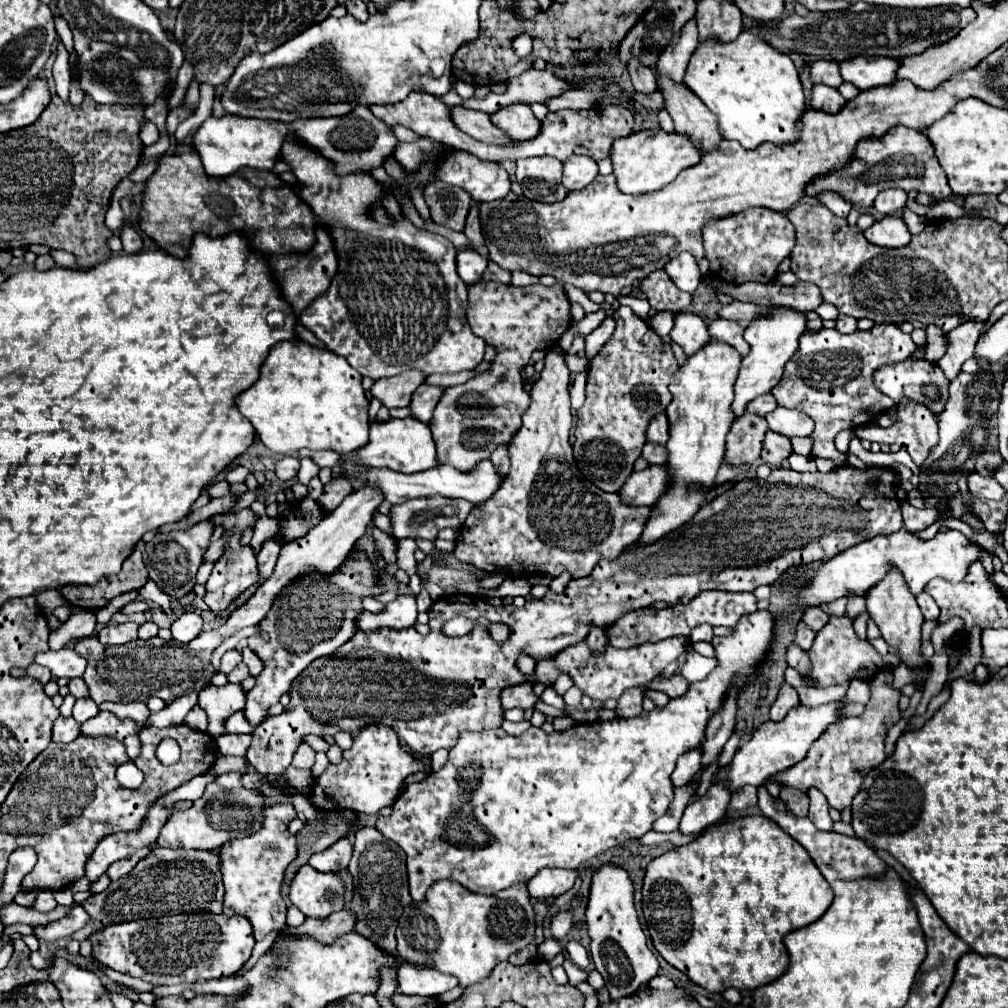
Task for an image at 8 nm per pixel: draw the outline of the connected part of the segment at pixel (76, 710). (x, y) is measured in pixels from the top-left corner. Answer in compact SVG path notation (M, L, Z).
M90 697L78 698L72 708L72 718L76 718L76 722L80 724L94 718L96 714L98 714L98 706Z

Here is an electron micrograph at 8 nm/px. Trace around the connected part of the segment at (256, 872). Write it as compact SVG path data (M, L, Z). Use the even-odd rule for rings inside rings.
M288 796L288 804L274 804L270 802L270 806L266 806L266 818L262 824L262 830L258 830L256 834L248 836L248 838L240 838L240 840L232 840L226 842L218 854L222 858L222 866L220 870L224 870L224 886L226 886L226 896L224 896L224 914L226 916L246 916L254 928L254 940L262 940L270 930L282 930L286 926L286 904L280 896L282 890L282 880L284 880L284 870L288 868L288 864L296 858L296 838L288 832L288 822L292 818L296 818L296 810L290 804L290 796Z

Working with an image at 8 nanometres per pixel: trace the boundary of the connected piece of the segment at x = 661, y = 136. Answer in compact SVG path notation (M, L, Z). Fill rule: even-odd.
M654 128L654 130L640 130L626 138L616 140L610 158L620 190L624 194L644 194L660 190L662 186L670 184L684 168L698 164L702 152L694 146L694 142L686 134L678 132L668 134L662 128Z

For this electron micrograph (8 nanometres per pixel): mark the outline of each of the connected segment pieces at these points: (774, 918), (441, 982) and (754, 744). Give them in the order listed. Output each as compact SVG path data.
M764 816L714 824L698 840L662 854L648 866L642 888L642 912L654 948L670 966L712 994L722 994L728 988L756 990L778 980L790 964L782 938L816 922L832 900L834 892L828 890L828 882L816 870L808 852Z
M404 964L398 972L398 990L402 994L418 996L440 996L458 986L456 976L442 974L438 970L416 970L410 964Z
M842 700L828 702L828 704L822 704L822 706L816 706L816 708L808 708L804 704L798 704L796 708L792 708L786 714L786 718L782 722L764 722L752 734L752 738L736 752L732 762L726 768L720 770L718 778L730 790L736 790L736 788L746 786L746 784L762 786L768 778L772 778L778 772L782 772L782 770L794 766L796 762L804 760L810 746L828 730L828 726L842 720L842 708L844 708Z

